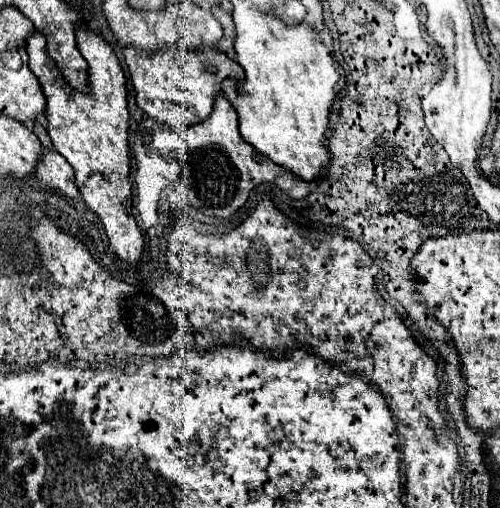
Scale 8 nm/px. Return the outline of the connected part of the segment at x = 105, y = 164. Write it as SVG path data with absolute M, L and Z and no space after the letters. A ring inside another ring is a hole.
M81 28L77 30L76 42L81 55L87 60L91 86L89 94L81 94L65 84L55 68L55 62L47 54L45 38L37 32L33 32L31 40L27 42L29 68L37 76L41 90L47 96L45 114L49 118L47 130L53 140L53 148L73 166L79 192L87 208L101 220L109 238L109 248L123 262L139 262L143 256L143 234L131 212L133 186L129 180L131 150L125 74L113 48L101 36L89 32L87 28Z

